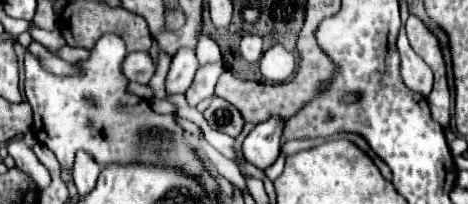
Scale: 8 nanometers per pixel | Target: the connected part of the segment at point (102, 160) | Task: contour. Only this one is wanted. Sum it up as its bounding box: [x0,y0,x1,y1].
[26,34,216,188]

